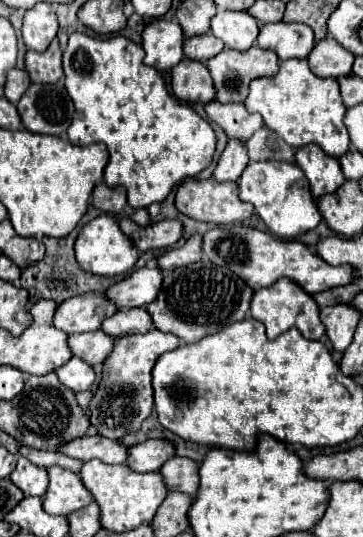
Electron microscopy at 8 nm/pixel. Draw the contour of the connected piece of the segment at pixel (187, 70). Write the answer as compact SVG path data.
M182 59L172 69L172 89L174 95L184 103L210 103L216 97L214 81L204 63Z

